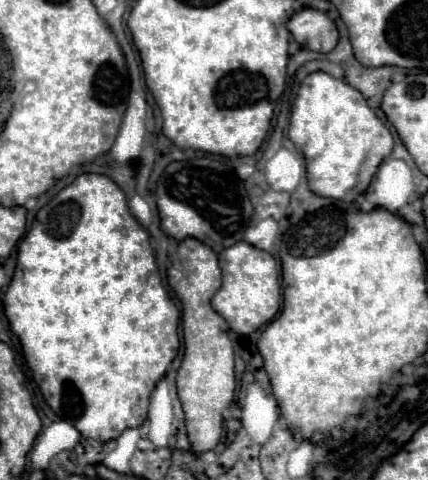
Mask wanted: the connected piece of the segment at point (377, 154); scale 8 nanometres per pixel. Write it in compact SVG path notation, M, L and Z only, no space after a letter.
M314 72L304 78L289 123L288 138L306 158L308 186L324 198L354 202L356 196L366 192L380 162L390 156L394 146L390 130L376 118L364 96L326 72Z

